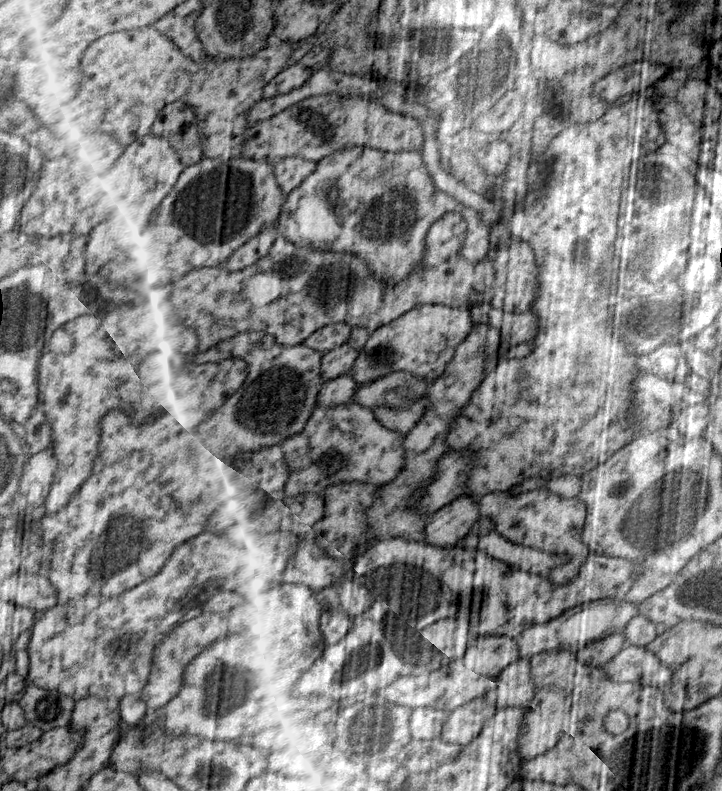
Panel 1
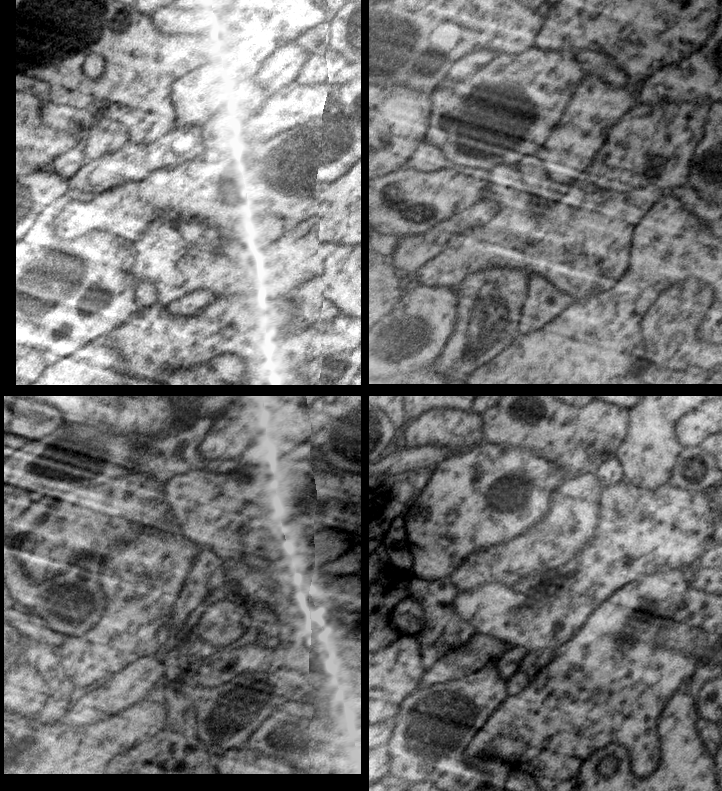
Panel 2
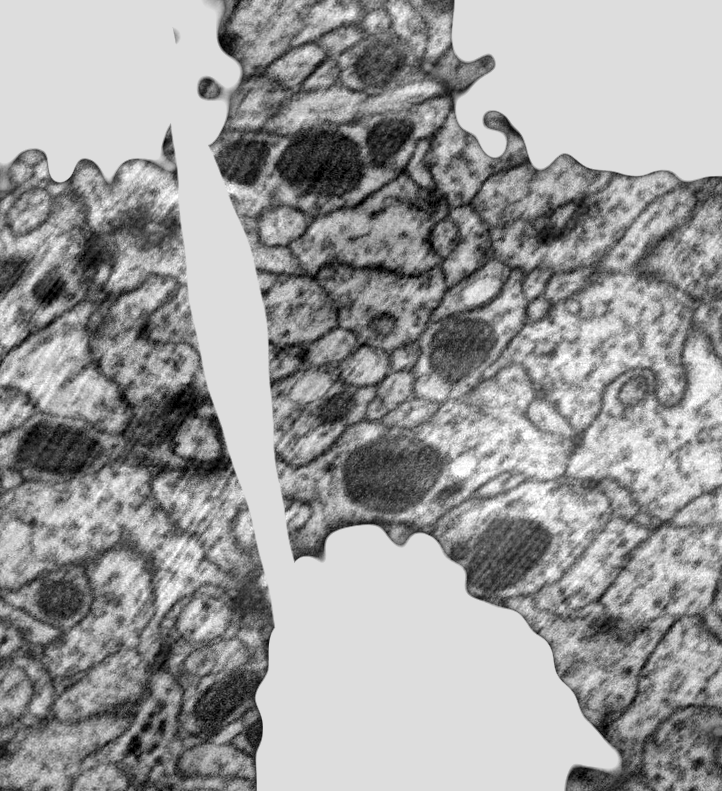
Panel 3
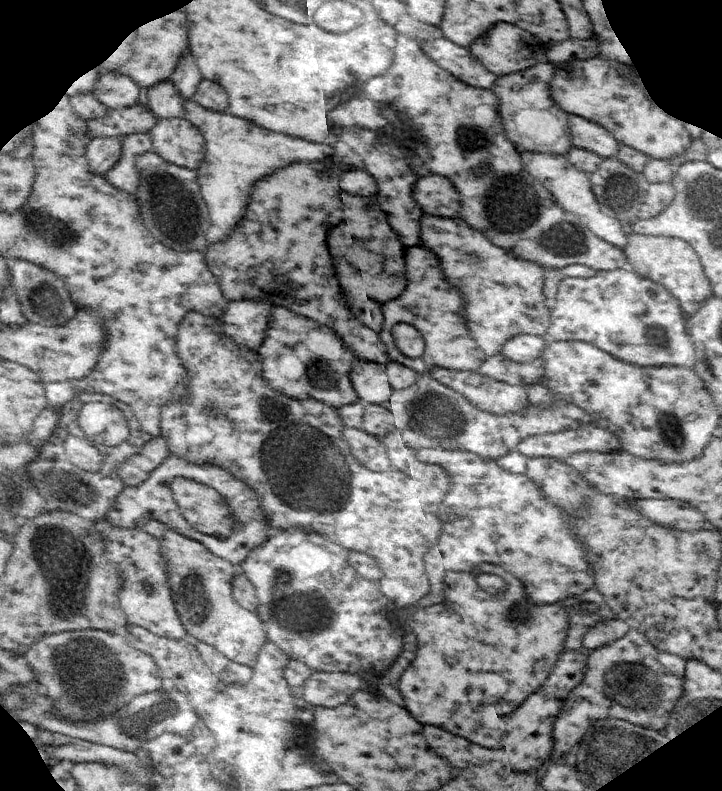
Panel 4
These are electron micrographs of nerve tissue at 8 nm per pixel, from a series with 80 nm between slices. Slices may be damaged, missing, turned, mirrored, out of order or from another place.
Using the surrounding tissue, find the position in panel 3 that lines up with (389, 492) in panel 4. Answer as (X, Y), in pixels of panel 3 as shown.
(464, 416)

